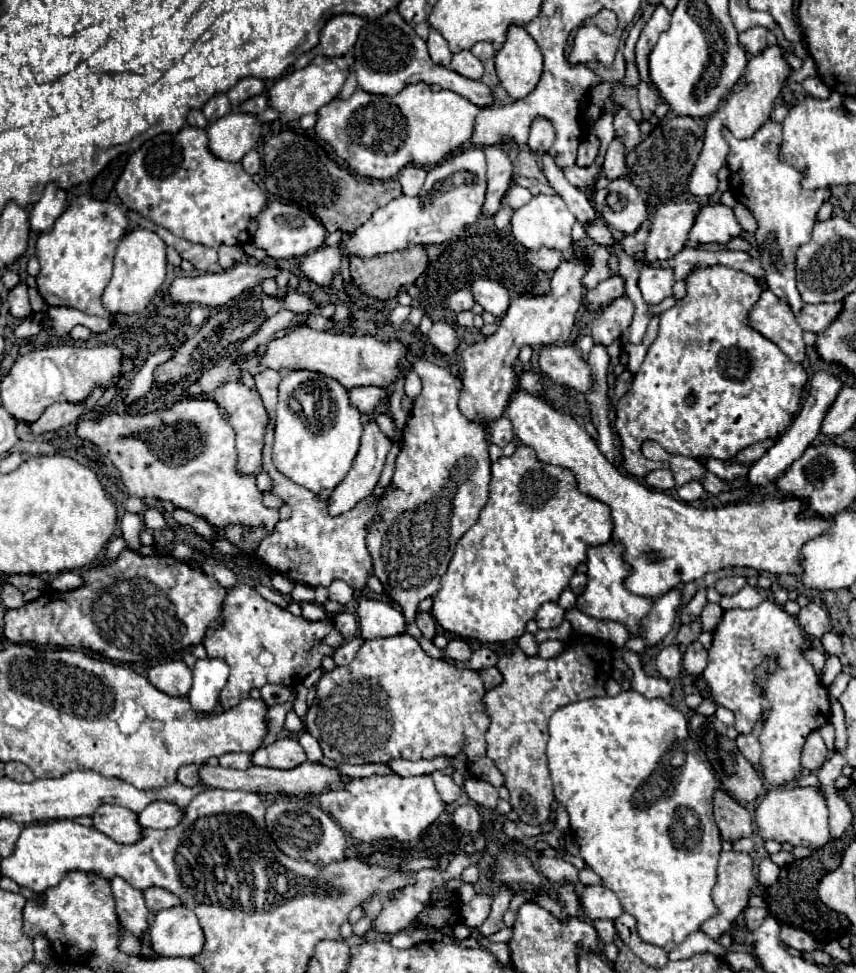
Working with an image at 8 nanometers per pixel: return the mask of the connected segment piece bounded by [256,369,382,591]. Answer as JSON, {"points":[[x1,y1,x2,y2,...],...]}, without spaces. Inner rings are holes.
{"points":[[266,369,260,375,256,375,256,387,258,393,268,409,270,425,266,433,266,443,262,451,262,465,274,479,274,491,284,499,284,503,290,505,292,516,287,520,280,520,271,535,264,538,258,547,258,557,270,565,274,571,284,575,286,579,294,583,304,583,308,587,328,587,332,581,340,579,348,583,352,589,366,589,368,575,374,575,372,569,372,557,366,549,366,535,368,527,374,517,378,517,378,503,382,499,368,495,360,503,356,503,348,513,342,513,338,517,332,517,328,513,328,499,318,499,316,493,292,483,288,477,276,471,272,463,272,443,274,443,274,409,276,409,276,397,278,397,278,383,280,373]]}

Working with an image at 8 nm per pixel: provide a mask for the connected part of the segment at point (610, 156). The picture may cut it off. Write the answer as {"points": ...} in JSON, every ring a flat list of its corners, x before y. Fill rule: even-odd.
{"points":[[614,139,610,145,608,145,608,151,606,151,606,157,604,157,604,165,602,165,602,175,612,181,612,179,618,179,626,173,626,167,624,167,624,145]]}

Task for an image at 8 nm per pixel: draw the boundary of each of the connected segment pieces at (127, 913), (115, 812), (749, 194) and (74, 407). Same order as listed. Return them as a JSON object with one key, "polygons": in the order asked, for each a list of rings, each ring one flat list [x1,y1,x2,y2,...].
{"polygons":[[[112,879,112,893,116,899,116,915,128,933,142,939,148,931,148,909,144,905,144,893,130,887,124,879]],[[100,805,92,813,92,821,94,821,94,829,108,835,116,843,134,843,142,837,138,815,120,805]],[[766,121,762,129,752,139,734,139,730,131,724,131,726,141,730,143,728,169,730,183,736,201,746,205,758,221,756,243,762,253,762,265,766,269,766,287,792,307,798,315,804,307,804,301,796,289,796,251,808,243,812,227,816,223,816,213,824,201,830,197,830,189,808,191,800,185,802,173,778,159,782,143,782,125]],[[94,387,92,395,88,395,88,399,84,399,84,403,54,403,52,407,48,407,42,417,38,421,34,421,30,425,30,429,40,435,40,433,48,433,48,431,58,431,70,423,74,423,80,415,88,415,90,409,96,405,96,401,104,395,104,387]]]}

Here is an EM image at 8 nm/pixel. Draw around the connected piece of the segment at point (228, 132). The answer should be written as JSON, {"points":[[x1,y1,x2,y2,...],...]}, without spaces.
{"points":[[234,111,214,121,206,133,212,155,224,161,240,161,260,141,262,127,256,123,254,115]]}

